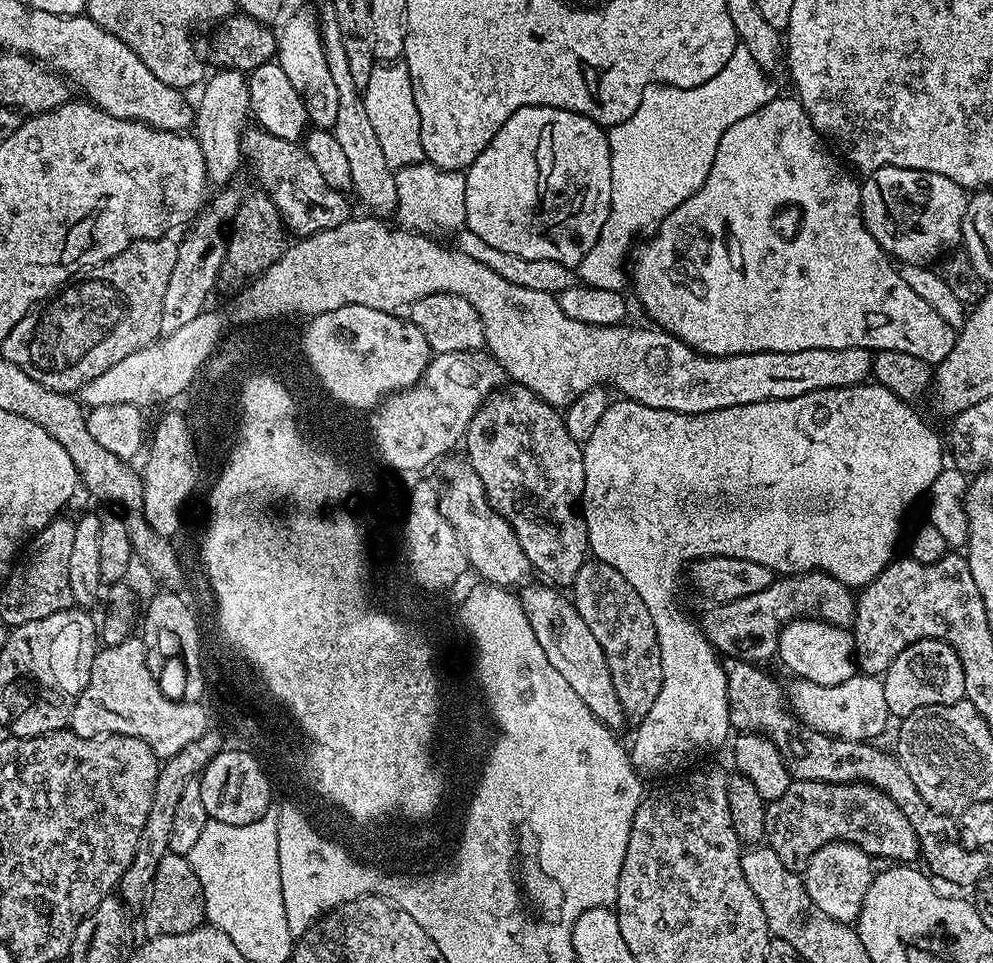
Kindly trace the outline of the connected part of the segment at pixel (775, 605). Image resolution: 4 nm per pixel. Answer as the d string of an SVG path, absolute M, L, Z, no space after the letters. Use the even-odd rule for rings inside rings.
M801 572L799 574L788 574L783 579L776 578L770 586L766 586L766 590L758 590L758 594L750 594L746 598L738 598L734 602L726 602L725 604L712 604L708 606L708 609L704 612L704 617L699 617L698 623L701 630L704 632L704 637L712 643L712 647L716 649L717 653L721 657L732 656L735 660L745 660L748 664L759 665L760 660L768 660L777 655L776 647L778 646L778 638L780 632L783 630L784 625L790 623L792 620L799 620L801 618L807 618L809 620L825 620L827 624L836 624L839 628L848 628L851 625L852 619L856 617L856 596L854 595L853 589L849 588L848 585L838 582L836 578L825 572Z

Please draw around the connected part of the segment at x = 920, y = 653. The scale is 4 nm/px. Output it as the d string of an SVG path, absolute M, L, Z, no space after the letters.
M921 640L918 646L904 648L894 662L882 674L886 690L886 706L893 717L901 718L920 706L942 706L965 699L966 678L962 674L962 662L958 654L945 640Z

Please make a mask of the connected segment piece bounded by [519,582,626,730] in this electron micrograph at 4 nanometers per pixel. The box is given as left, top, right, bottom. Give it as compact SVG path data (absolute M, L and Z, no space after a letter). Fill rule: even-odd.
M529 583L523 589L525 592L519 593L519 597L520 605L524 607L524 613L530 622L530 630L534 630L538 646L542 646L542 654L546 654L550 666L554 666L554 670L558 670L558 674L566 678L570 690L574 690L574 694L582 698L596 720L602 721L608 728L619 730L626 724L626 717L610 678L606 654L602 654L602 646L598 646L598 638L590 634L590 626L582 622L582 614L578 614L571 599L563 591L547 583L539 583Z

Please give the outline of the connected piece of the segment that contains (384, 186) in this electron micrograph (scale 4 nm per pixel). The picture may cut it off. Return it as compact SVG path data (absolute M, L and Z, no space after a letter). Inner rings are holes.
M331 6L319 13L320 37L326 54L326 66L330 66L330 79L338 89L338 118L334 118L331 132L342 146L343 154L350 162L351 191L360 195L360 200L369 208L372 214L395 213L398 202L398 188L396 174L386 162L382 154L382 146L374 134L374 125L370 122L370 114L366 114L364 97L361 89L356 87L353 76L350 74L350 58L346 58L346 50L342 47L342 30L338 30L336 15Z

